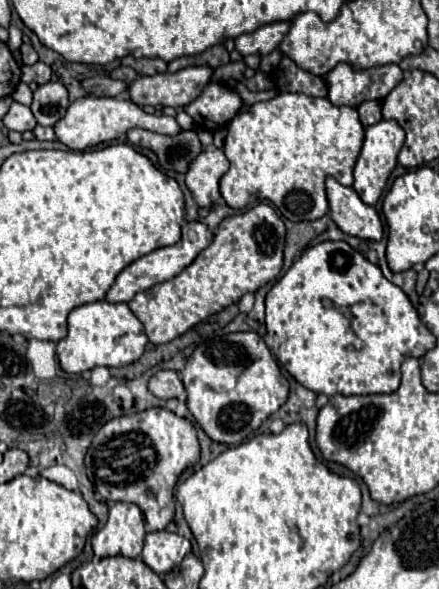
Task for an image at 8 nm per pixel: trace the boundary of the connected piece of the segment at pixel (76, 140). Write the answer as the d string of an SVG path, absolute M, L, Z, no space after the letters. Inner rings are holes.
M84 96L84 98L74 100L68 106L68 112L64 114L64 118L60 118L58 124L54 126L54 132L56 132L56 138L62 144L66 144L70 150L86 150L86 148L92 148L104 142L112 142L120 134L128 132L130 128L144 128L144 130L152 130L158 134L166 134L166 136L176 136L176 132L182 132L176 118L162 116L162 114L160 116L146 114L142 108L138 108L124 96L104 96L104 98Z

